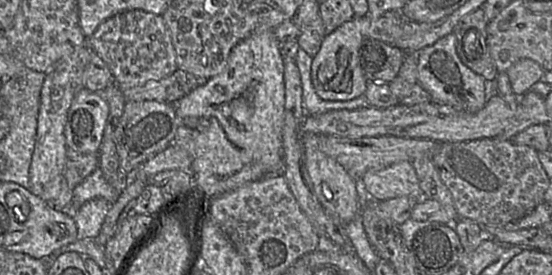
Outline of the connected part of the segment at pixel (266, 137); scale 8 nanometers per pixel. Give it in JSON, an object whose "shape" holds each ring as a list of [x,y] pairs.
{"shape":[[[274,30],[254,32],[232,48],[222,73],[209,78],[172,105],[178,118],[216,118],[228,141],[259,165],[264,177],[282,174],[278,172],[283,172],[283,77],[284,61]]]}

